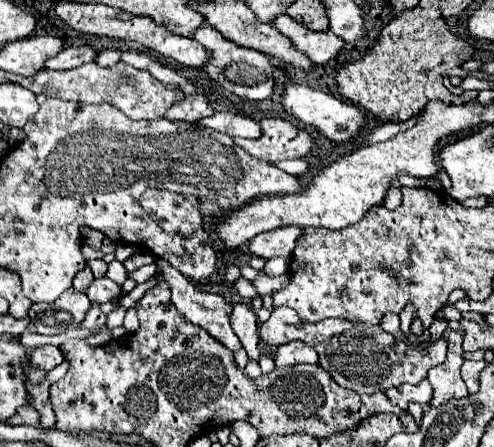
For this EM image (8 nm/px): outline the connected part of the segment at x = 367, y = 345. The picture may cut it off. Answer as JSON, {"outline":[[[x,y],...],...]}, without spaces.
{"outline":[[[273,308],[271,318],[259,326],[259,336],[263,344],[277,348],[281,344],[301,340],[313,346],[319,354],[321,366],[337,380],[339,386],[361,394],[385,392],[393,386],[401,384],[419,384],[427,378],[429,368],[439,366],[447,356],[447,342],[441,338],[437,344],[431,344],[427,350],[415,350],[391,334],[387,334],[381,326],[367,326],[367,324],[353,324],[347,320],[323,320],[319,324],[303,322],[297,312],[291,308]]]}

